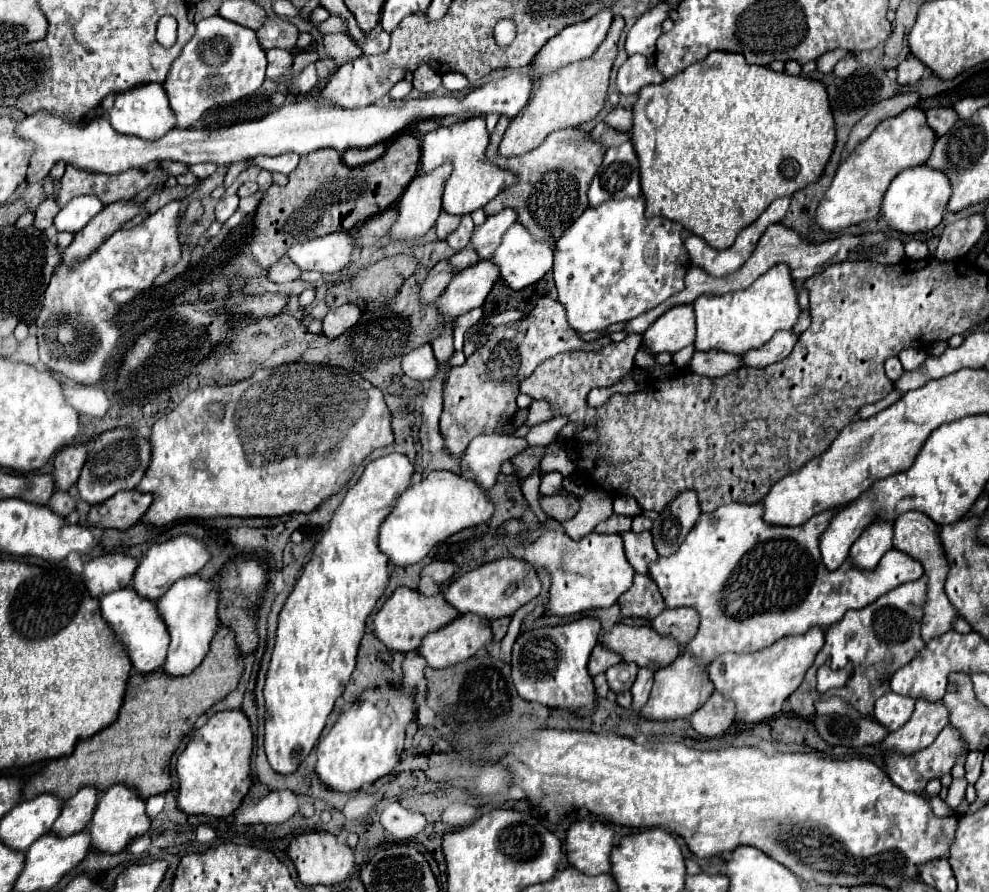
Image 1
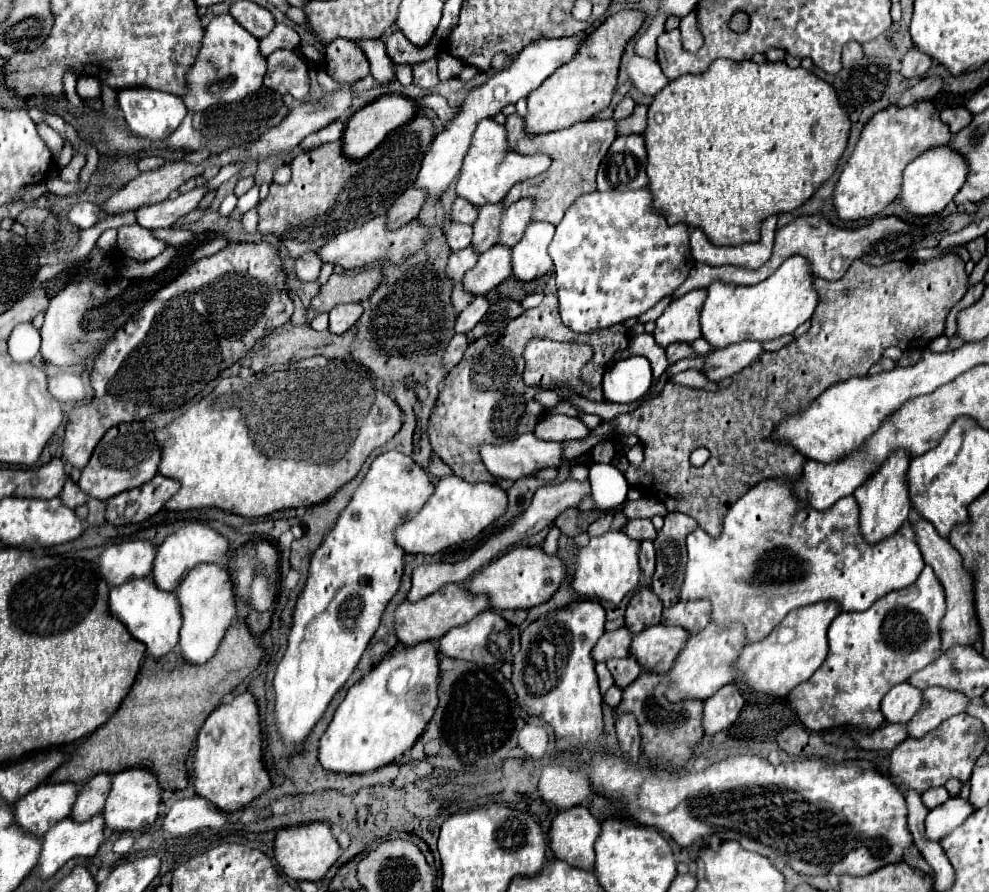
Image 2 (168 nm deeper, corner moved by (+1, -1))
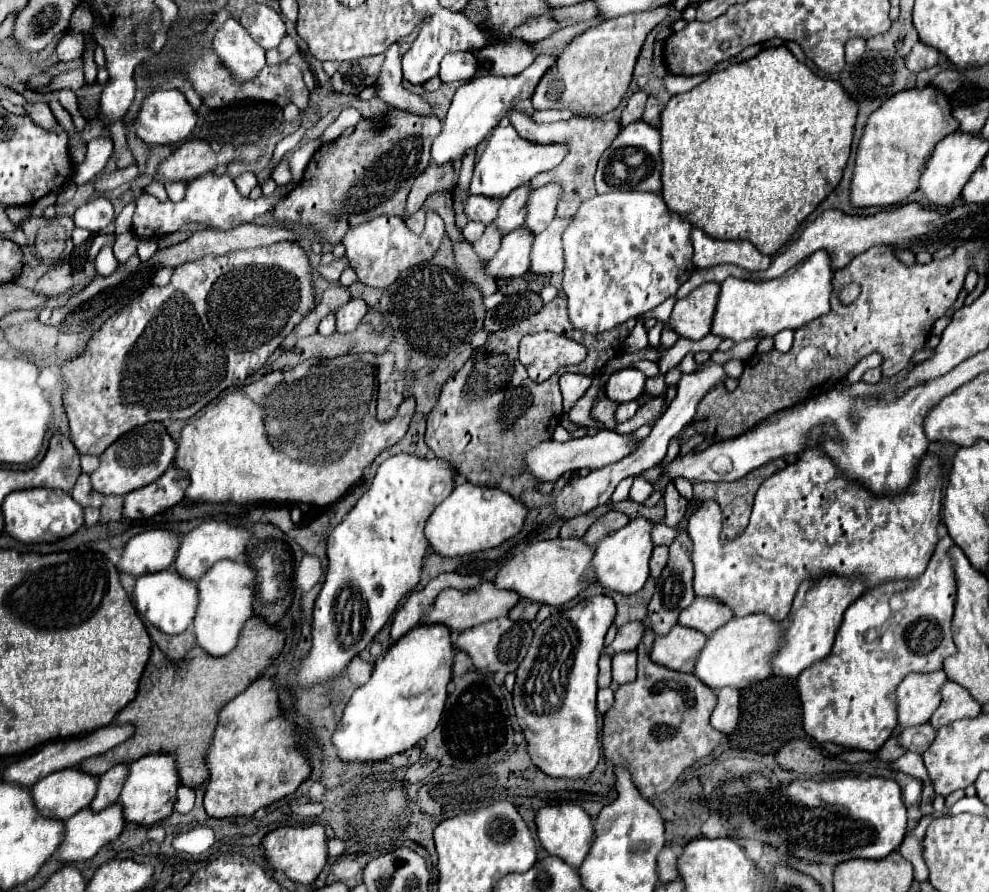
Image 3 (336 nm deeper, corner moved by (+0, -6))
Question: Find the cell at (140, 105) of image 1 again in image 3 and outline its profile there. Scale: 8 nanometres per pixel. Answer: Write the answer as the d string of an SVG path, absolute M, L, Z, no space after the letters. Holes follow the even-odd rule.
M157 89L143 99L141 109L139 109L139 113L133 121L133 131L147 145L171 145L171 143L187 139L189 133L193 131L195 123L197 123L197 115L195 115L195 111L191 109L191 105L187 103L187 99L181 91L177 91L177 89Z

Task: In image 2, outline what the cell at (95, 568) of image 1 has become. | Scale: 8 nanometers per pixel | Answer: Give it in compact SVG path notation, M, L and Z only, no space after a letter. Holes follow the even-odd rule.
M124 540L108 546L100 556L100 572L112 586L152 572L156 546L150 540Z

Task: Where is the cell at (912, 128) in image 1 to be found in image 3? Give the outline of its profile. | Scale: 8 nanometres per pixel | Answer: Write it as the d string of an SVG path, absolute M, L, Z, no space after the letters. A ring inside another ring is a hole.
M923 87L923 89L911 89L911 91L901 91L889 101L885 101L867 121L863 129L863 137L859 141L857 149L857 159L855 159L855 169L851 177L851 189L849 189L849 201L857 209L865 207L891 207L903 203L915 189L919 175L927 163L927 159L933 153L933 147L945 139L949 133L957 131L959 123L951 117L951 107L941 91L935 87Z

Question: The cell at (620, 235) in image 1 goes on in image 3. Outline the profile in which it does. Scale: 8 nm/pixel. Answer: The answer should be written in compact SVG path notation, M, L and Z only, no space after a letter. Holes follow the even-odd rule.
M611 191L581 203L563 235L563 291L567 295L567 313L573 327L587 333L603 333L631 317L641 317L665 299L673 297L695 271L691 261L691 229L693 227L689 221L683 221L679 215L667 211L667 205L659 193Z

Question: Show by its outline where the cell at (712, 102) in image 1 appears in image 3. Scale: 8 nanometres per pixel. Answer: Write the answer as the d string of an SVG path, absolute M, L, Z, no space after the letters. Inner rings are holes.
M787 47L777 49L763 49L757 57L749 61L735 63L725 71L715 71L703 83L693 87L689 93L681 93L669 99L669 103L661 111L661 195L669 207L669 211L689 219L695 227L701 227L709 237L723 239L723 241L751 241L761 253L773 255L787 243L787 239L795 233L799 223L839 185L843 169L847 165L851 153L851 139L855 131L855 117L857 117L857 103L845 93L845 89L837 81L817 77L805 63L797 61L795 55Z

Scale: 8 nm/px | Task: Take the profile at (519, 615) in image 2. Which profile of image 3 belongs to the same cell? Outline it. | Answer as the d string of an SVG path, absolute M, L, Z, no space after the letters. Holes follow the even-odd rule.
M519 601L519 603L509 611L509 617L511 617L511 619L521 619L521 621L533 621L533 617L537 615L537 611L539 611L539 605L529 603L529 601Z

